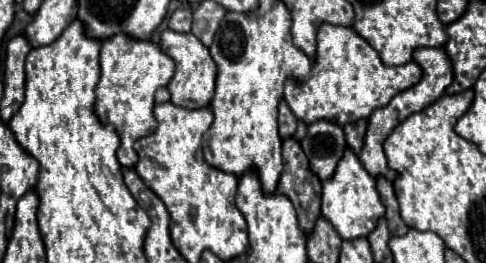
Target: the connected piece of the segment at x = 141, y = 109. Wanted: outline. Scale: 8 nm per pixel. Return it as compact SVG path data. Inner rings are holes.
M120 33L102 43L100 49L100 81L96 85L96 101L94 113L102 125L110 125L116 129L120 137L118 161L122 167L134 169L138 163L138 155L134 151L134 141L146 137L156 131L158 123L154 119L154 93L158 87L166 87L174 75L174 61L164 55L164 51L152 41L130 39Z

